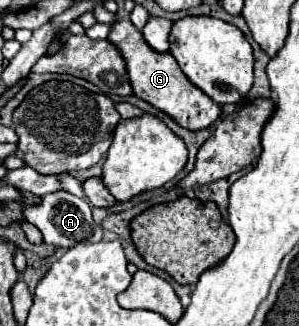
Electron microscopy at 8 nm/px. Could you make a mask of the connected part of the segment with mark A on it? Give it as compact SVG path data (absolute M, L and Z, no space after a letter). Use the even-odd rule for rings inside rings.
M66 191L44 195L40 205L32 205L26 209L26 221L40 229L40 233L44 235L44 243L54 245L54 247L70 249L78 243L96 243L102 239L102 229L100 225L94 223L88 201Z

